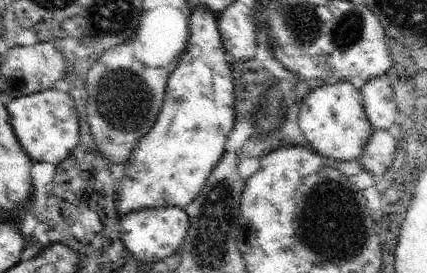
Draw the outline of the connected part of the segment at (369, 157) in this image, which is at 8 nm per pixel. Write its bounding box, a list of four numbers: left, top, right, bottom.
[357,129,397,176]

